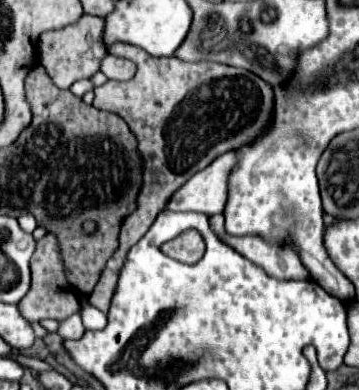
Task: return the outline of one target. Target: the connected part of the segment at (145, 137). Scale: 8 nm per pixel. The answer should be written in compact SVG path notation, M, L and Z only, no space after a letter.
M114 43L108 47L108 53L134 61L138 71L130 81L108 81L102 87L96 87L92 105L118 113L128 127L134 129L138 149L144 157L144 183L142 193L138 195L138 209L122 223L118 251L112 255L98 285L88 295L90 305L102 313L108 313L110 309L126 253L150 229L172 193L176 193L188 177L208 167L218 155L258 139L268 129L274 113L272 87L246 69L214 61L190 63L178 57L158 59L130 43Z

